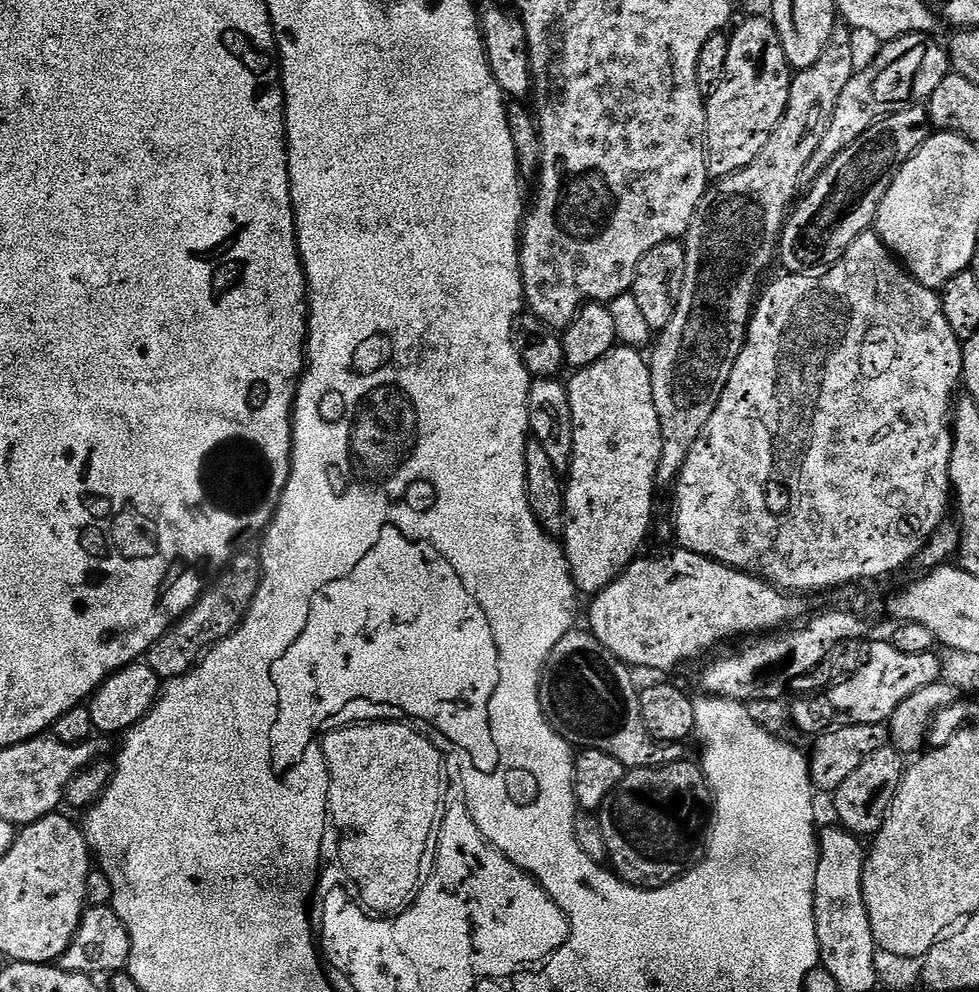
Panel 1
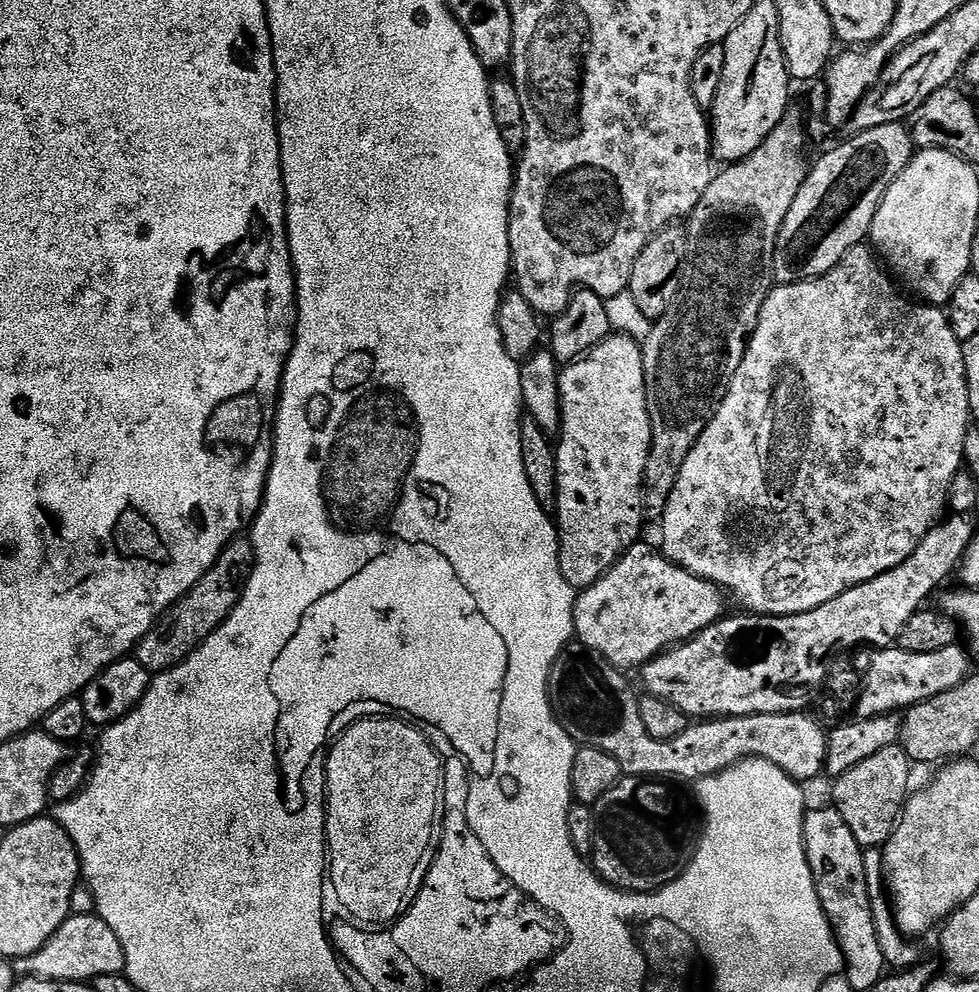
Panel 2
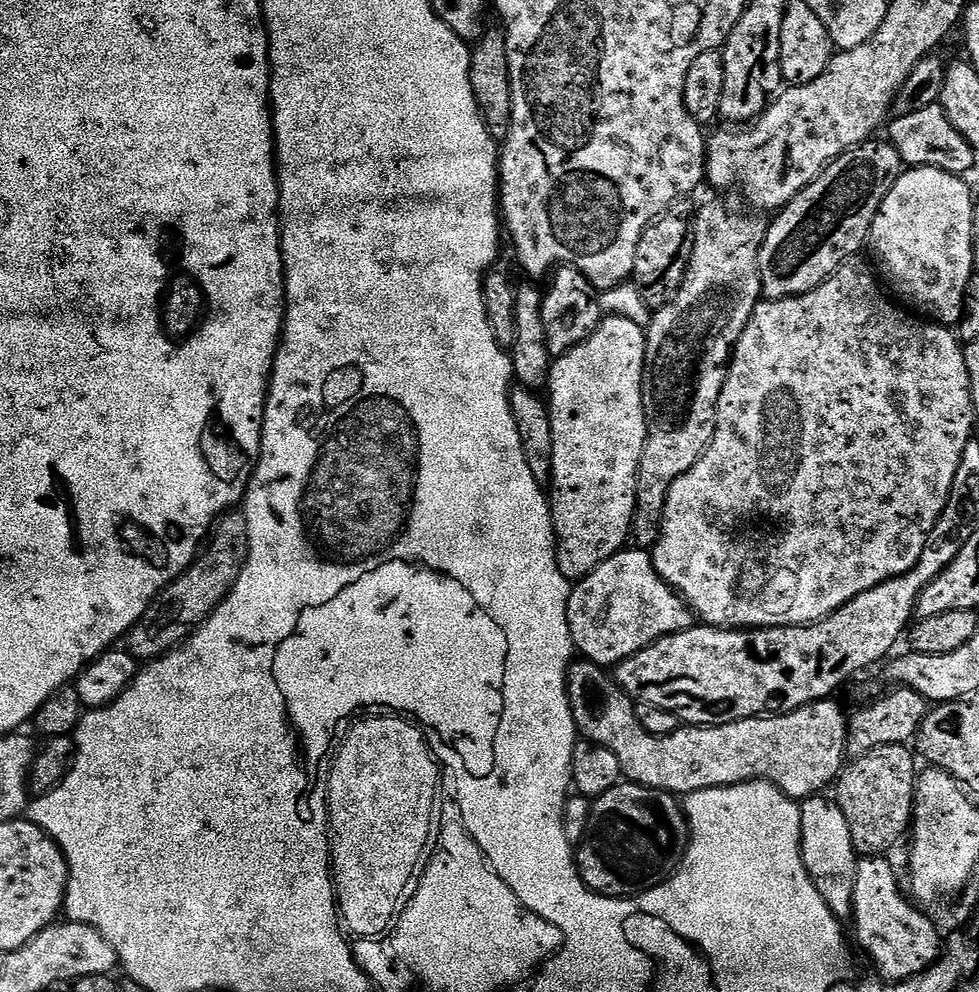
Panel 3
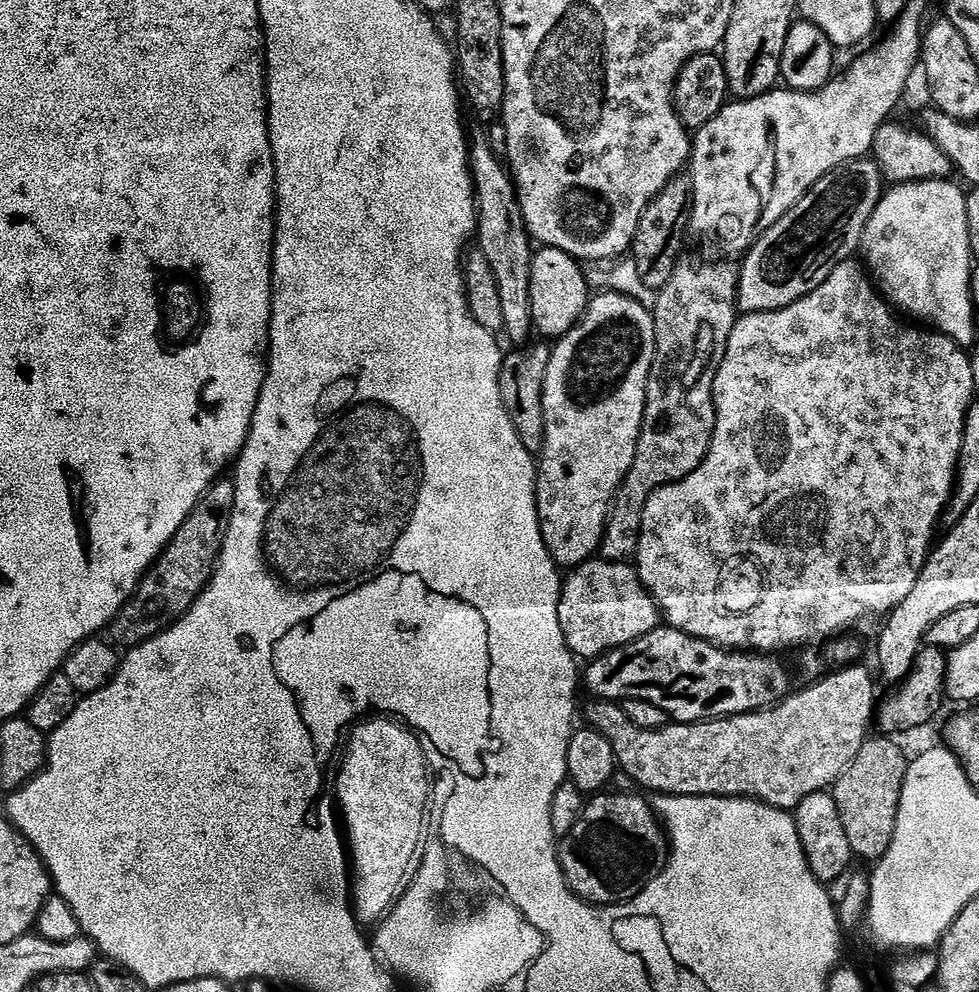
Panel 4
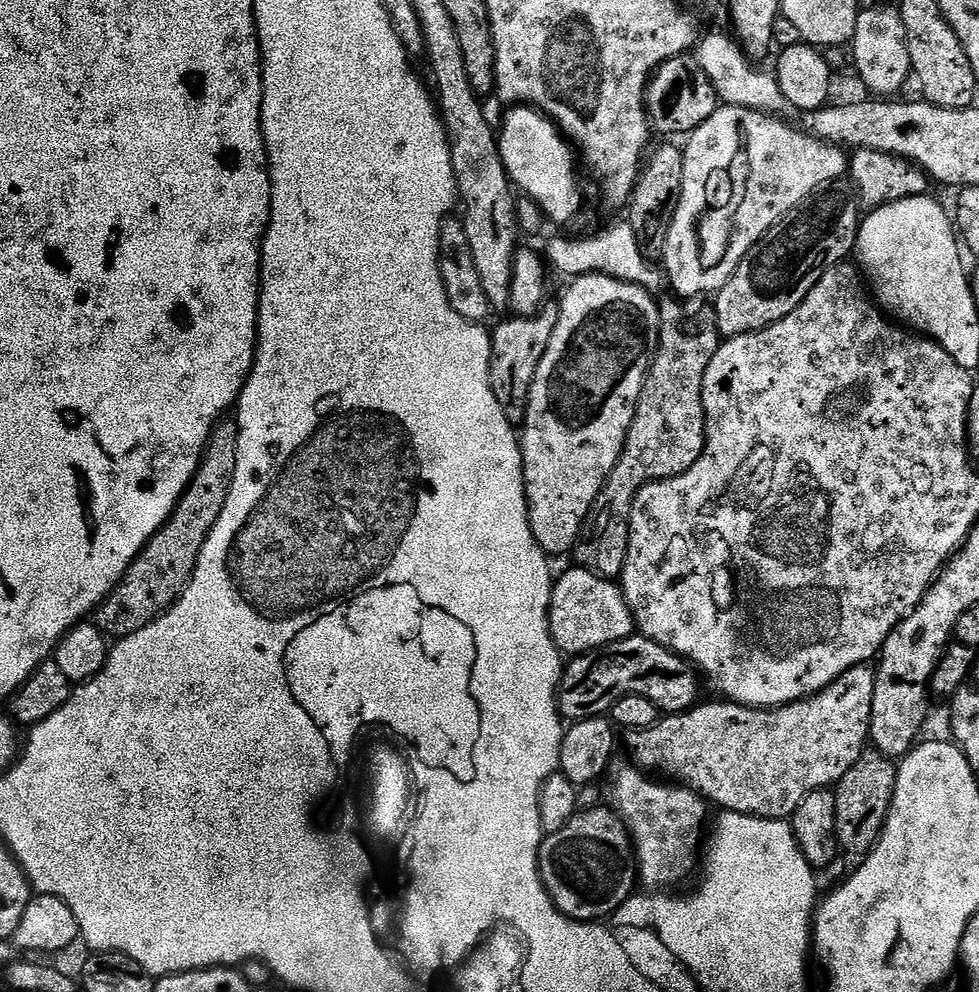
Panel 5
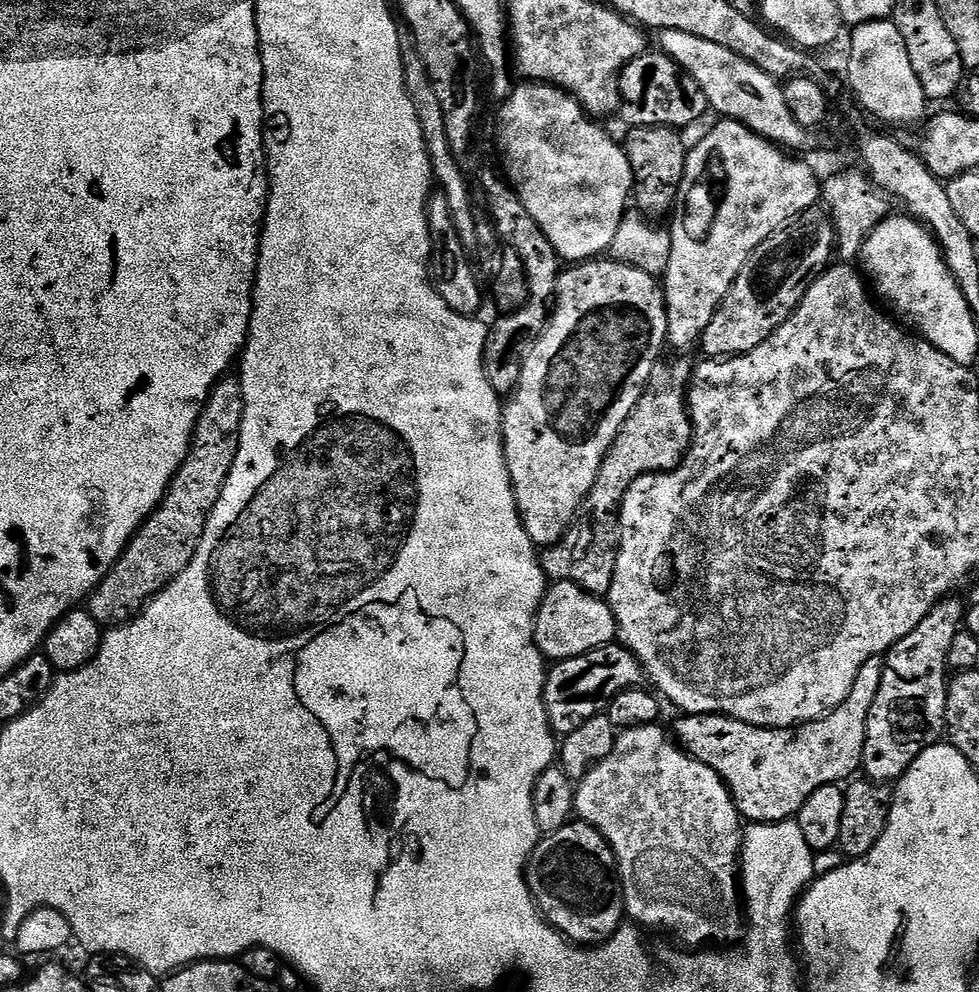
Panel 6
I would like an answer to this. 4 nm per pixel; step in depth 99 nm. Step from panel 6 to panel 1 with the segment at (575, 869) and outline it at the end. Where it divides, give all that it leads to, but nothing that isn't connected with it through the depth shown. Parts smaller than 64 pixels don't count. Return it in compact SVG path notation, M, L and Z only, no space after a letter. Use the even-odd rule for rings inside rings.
M685 758L673 764L631 769L621 784L608 795L608 802L600 816L600 825L606 834L608 864L624 883L649 890L665 888L686 875L703 858L706 841L710 836L714 801L703 767L699 763L691 764L690 760Z

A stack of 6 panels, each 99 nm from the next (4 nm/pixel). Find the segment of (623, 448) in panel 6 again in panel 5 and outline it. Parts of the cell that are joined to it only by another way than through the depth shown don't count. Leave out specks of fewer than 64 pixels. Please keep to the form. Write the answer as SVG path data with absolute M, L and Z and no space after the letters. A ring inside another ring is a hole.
M671 299L660 304L660 347L657 348L656 356L652 359L652 368L648 371L648 379L644 382L644 392L636 404L636 417L628 431L620 461L608 475L608 481L592 508L590 517L592 537L588 537L588 534L581 535L574 549L575 563L581 568L589 568L595 576L602 576L605 580L615 581L624 573L636 495L648 484L667 482L675 476L684 476L686 470L690 470L700 461L700 456L706 451L708 443L708 418L706 405L702 402L702 390L708 378L710 358L714 358L716 351L721 348L722 337L716 328L716 317L711 311L684 316L685 305L679 299Z

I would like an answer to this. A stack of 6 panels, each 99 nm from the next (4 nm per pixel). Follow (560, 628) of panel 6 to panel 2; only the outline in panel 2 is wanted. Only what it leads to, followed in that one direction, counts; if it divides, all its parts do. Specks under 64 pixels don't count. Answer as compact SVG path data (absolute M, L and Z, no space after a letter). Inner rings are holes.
M644 543L632 544L628 553L604 577L594 582L592 588L585 588L577 595L574 606L575 639L621 670L639 669L661 652L691 640L716 623L726 612L726 596L718 585L670 563L659 547L651 548Z

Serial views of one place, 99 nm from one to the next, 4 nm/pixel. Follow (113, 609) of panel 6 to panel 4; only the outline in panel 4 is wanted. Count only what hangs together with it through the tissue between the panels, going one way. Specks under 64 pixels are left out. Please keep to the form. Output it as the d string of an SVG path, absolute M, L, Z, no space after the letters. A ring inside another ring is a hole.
M207 504L203 505L202 512L208 516L194 514L182 522L178 534L174 534L162 555L149 568L148 575L141 580L131 600L112 620L110 640L113 645L127 650L153 640L159 632L172 627L184 613L190 611L192 603L203 594L204 587L211 582L212 573L216 571L216 562L220 559L228 533L226 508L220 504Z

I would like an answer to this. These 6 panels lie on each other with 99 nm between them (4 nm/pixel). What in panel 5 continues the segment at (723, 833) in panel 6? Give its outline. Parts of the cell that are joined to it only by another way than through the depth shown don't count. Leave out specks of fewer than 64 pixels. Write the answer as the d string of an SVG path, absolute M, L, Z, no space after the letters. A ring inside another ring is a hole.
M631 762L619 764L611 773L610 807L624 821L628 833L632 835L639 883L643 887L645 884L648 890L675 889L672 888L675 884L682 883L695 868L697 871L696 859L702 856L702 841L706 836L704 823L708 820L709 805L704 797L691 792L689 788L653 778Z

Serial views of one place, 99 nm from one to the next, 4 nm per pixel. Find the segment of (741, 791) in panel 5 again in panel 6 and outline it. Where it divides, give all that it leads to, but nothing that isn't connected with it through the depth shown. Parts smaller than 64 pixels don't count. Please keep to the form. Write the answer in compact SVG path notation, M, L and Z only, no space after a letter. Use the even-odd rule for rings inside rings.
M884 656L870 658L866 666L858 670L854 690L850 690L842 706L796 728L755 728L719 714L684 714L679 717L674 736L684 751L724 779L745 821L777 824L780 820L791 820L814 790L824 784L840 784L861 771L870 706L874 706L874 698L878 698L883 673Z

